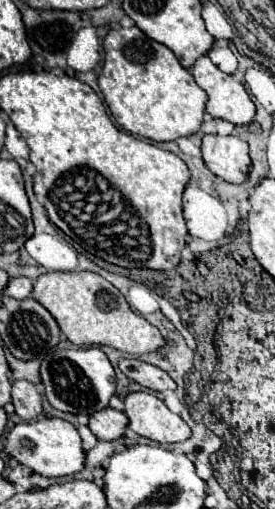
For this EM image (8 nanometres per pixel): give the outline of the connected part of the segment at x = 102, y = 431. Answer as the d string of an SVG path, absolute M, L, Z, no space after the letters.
M105 408L105 410L93 412L89 416L87 426L99 440L117 440L123 436L123 430L127 426L127 416L113 408Z

